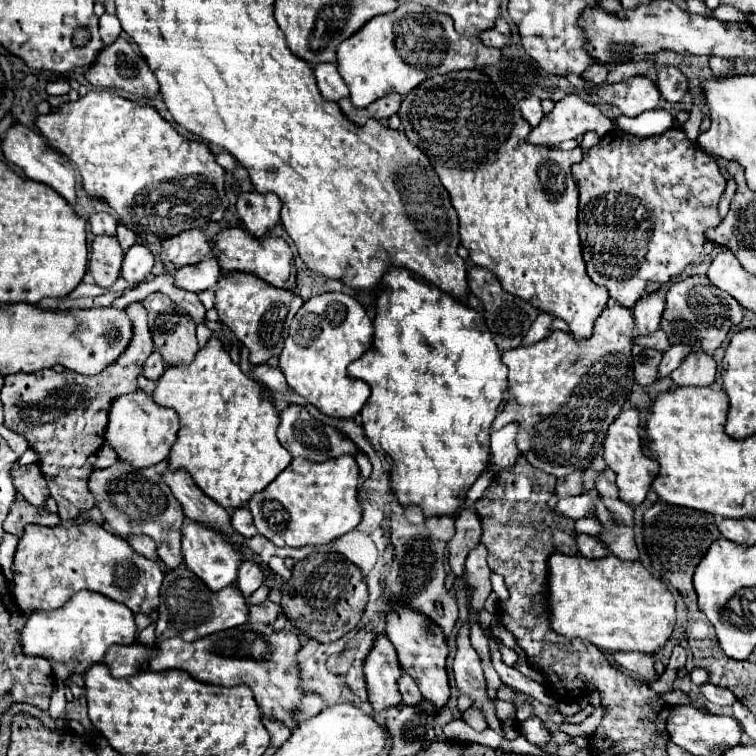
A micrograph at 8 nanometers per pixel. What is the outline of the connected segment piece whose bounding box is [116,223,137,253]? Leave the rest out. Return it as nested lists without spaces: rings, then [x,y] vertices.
[[[121,223],[117,226],[116,236],[124,253],[136,242],[137,238],[133,231]]]

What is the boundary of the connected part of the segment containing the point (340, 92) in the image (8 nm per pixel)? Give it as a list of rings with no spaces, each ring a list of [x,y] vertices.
[[[323,63],[323,65],[315,67],[315,79],[317,79],[317,87],[319,87],[319,93],[323,99],[339,101],[343,97],[349,97],[347,85],[343,83],[343,79],[337,73],[337,67],[333,63]]]

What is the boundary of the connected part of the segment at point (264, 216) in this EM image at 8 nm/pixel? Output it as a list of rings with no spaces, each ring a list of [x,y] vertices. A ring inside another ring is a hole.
[[[239,193],[237,213],[245,223],[247,231],[255,237],[263,237],[279,223],[281,199],[275,193]]]

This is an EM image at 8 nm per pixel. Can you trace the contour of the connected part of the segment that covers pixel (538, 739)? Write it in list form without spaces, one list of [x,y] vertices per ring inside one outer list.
[[[529,717],[527,721],[519,723],[519,731],[521,731],[521,735],[523,735],[529,743],[533,743],[533,745],[543,747],[543,745],[549,743],[549,733],[547,733],[543,721],[537,719],[537,717]]]

